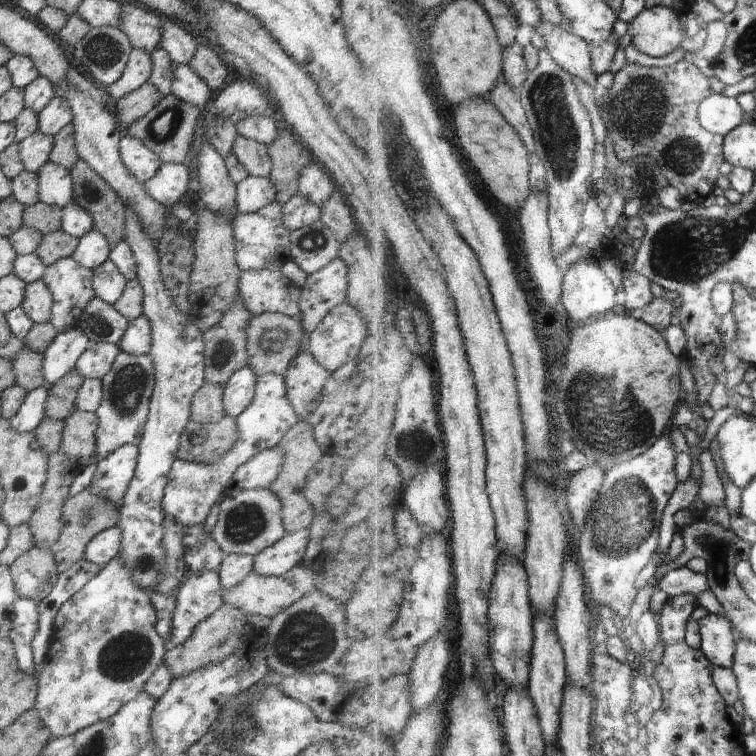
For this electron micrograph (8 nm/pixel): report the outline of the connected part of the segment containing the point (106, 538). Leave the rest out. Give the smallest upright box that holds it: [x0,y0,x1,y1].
[83,527,122,566]

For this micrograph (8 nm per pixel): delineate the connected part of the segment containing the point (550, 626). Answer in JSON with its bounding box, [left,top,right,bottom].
[528,612,569,746]

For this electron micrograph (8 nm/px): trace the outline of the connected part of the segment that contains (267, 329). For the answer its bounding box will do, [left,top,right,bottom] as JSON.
[246,313,305,376]

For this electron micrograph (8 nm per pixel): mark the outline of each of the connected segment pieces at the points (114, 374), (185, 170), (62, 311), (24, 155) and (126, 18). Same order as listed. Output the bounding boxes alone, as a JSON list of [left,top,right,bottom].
[[88,351,155,465],[146,163,190,207],[42,256,96,333],[19,132,53,174],[119,4,162,53]]

